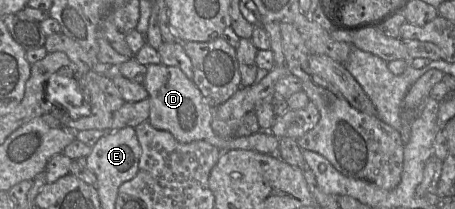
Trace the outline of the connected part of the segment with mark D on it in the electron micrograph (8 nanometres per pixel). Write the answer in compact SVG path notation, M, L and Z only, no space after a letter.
M162 63L148 65L143 86L147 90L150 100L148 122L156 129L171 133L180 143L203 140L221 151L244 149L263 154L271 154L279 148L280 138L263 130L242 137L221 138L217 136L211 127L213 106L206 101L194 82L178 67Z

